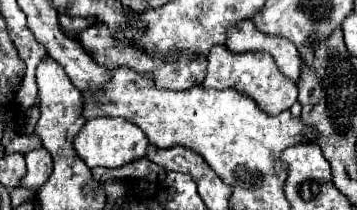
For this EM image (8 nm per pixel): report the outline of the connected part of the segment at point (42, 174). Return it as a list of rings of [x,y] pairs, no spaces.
[[[44,147],[28,151],[24,157],[26,157],[28,173],[22,179],[20,187],[36,191],[40,185],[44,185],[48,181],[50,173],[52,173],[52,157],[50,157],[50,153]]]

